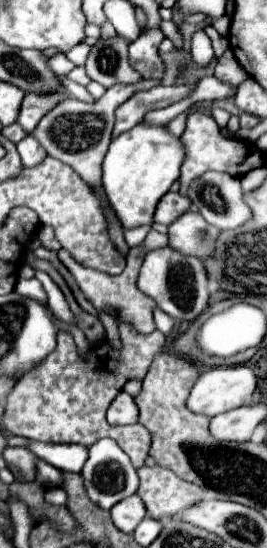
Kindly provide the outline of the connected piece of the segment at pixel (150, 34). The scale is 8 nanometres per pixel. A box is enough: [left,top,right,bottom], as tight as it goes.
[128,28,164,80]

